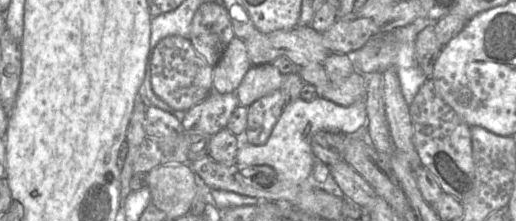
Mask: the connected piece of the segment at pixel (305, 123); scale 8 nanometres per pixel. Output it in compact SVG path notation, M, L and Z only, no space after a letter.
M317 97L313 101L298 98L285 105L265 144L241 143L237 152L236 163L247 166L266 165L273 168L278 180L301 184L313 169L315 155L311 149L311 139L316 132L353 134L362 126L368 126L365 99L350 106L340 106L322 97Z

